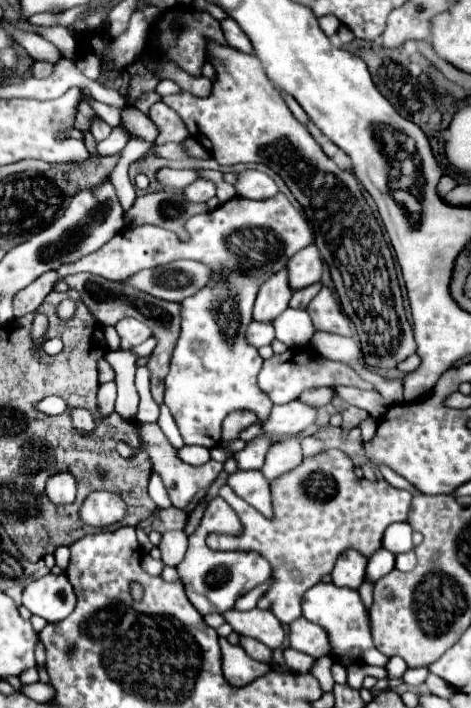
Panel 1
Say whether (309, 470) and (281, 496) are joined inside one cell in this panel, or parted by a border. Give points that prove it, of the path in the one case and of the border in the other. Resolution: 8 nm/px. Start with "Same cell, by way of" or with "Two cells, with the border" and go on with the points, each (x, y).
Same cell, by way of (290, 481)

